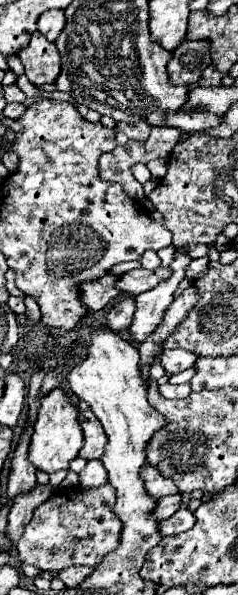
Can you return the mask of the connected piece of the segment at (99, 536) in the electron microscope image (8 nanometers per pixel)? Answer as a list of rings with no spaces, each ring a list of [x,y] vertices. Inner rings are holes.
[[[103,484],[95,488],[59,488],[53,498],[37,506],[31,522],[17,544],[19,558],[45,572],[57,572],[65,566],[101,564],[101,558],[117,548],[121,534],[121,520],[113,514],[113,486]]]

